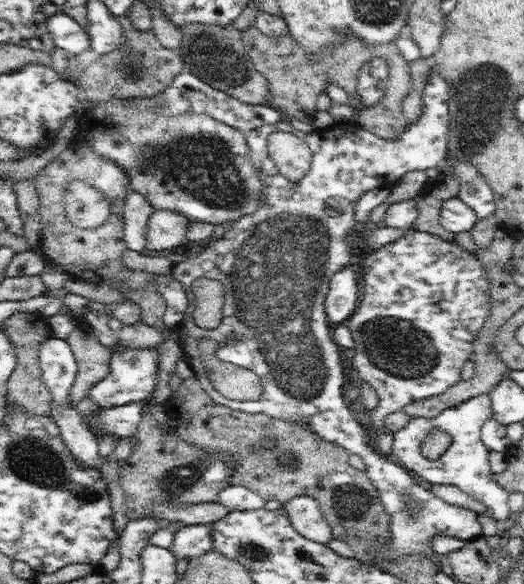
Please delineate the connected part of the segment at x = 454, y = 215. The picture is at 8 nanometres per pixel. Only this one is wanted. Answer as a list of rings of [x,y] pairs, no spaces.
[[[458,196],[445,201],[440,210],[439,222],[442,227],[454,233],[470,232],[477,222],[475,210],[468,207]]]

